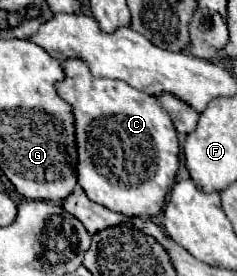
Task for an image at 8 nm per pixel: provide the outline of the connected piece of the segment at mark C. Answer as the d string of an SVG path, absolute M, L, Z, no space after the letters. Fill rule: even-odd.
M65 59L63 63L65 79L55 85L57 95L71 105L71 113L75 117L75 143L77 143L77 181L85 195L125 217L155 217L169 189L171 179L179 169L179 139L177 131L153 95L145 95L145 91L129 87L119 79L97 79L91 75L89 67L81 59ZM131 179L145 179L139 185L131 185Z

